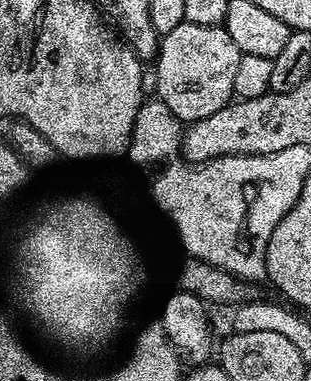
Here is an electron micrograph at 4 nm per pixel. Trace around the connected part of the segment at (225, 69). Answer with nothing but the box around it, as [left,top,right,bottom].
[157,21,241,123]

